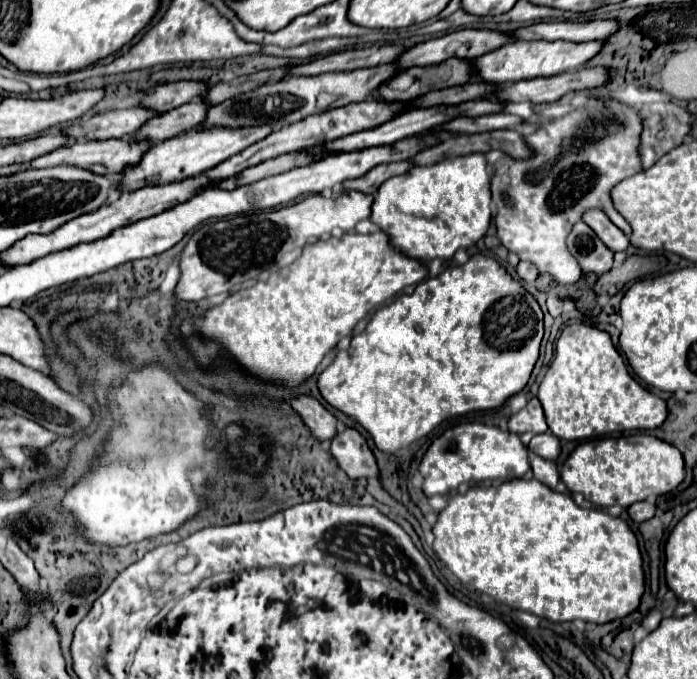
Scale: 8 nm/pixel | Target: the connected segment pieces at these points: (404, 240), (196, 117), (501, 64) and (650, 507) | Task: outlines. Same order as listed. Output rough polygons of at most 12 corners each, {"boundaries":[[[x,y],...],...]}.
{"boundaries":[[[483,154],[379,186],[369,220],[409,258],[449,260],[491,220]],[[193,100],[149,120],[133,138],[163,142],[207,118]],[[517,40],[475,58],[475,80],[507,84],[577,70],[583,44]],[[643,500],[629,506],[633,522],[645,522],[655,516],[655,502]]]}

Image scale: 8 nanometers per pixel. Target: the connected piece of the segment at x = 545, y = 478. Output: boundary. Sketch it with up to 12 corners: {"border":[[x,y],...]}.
{"border":[[533,458],[535,478],[549,488],[559,482],[559,470],[551,460]]}

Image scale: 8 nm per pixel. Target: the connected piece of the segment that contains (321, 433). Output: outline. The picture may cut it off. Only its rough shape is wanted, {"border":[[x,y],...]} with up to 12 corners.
{"border":[[301,396],[291,406],[313,438],[329,444],[337,420],[315,398]]}

